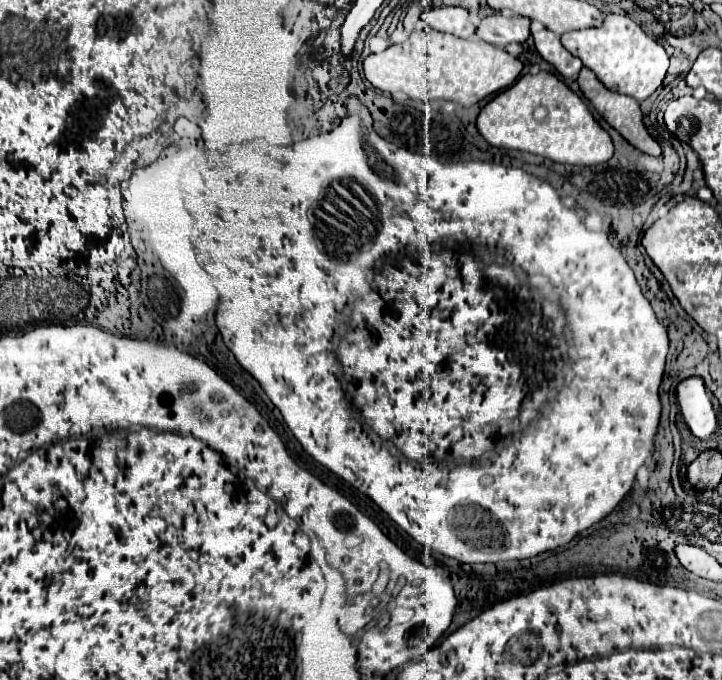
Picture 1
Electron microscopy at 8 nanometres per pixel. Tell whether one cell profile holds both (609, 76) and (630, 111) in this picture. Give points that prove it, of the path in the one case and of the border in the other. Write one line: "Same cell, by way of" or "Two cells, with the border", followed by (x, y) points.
Two cells, with the border (583, 67), (592, 70), (596, 78), (606, 88), (626, 96), (631, 96), (640, 103)

